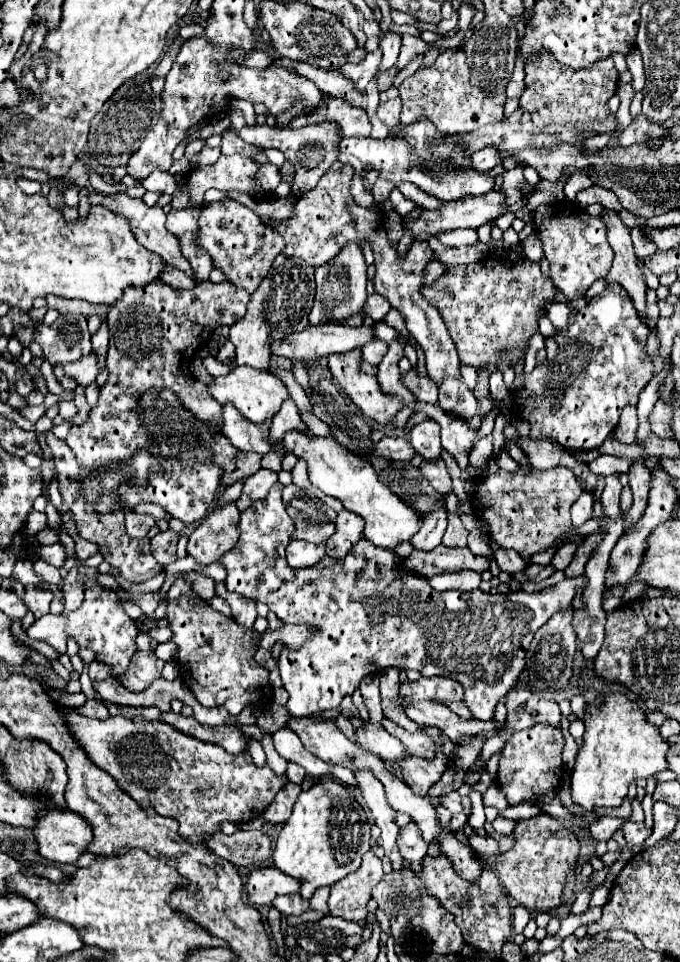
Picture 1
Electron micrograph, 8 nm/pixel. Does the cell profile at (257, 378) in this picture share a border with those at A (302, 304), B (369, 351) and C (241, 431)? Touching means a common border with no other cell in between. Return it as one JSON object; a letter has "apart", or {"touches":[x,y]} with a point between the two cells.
{"A":{"touches":[251,367]},"B":"apart","C":{"touches":[243,415]}}

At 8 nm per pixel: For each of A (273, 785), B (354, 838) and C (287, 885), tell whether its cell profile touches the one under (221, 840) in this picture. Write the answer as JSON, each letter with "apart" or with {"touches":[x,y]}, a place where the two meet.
{"A":{"touches":[210,834]},"B":{"touches":[271,854]},"C":{"touches":[259,866]}}

